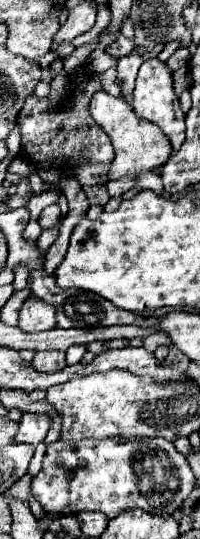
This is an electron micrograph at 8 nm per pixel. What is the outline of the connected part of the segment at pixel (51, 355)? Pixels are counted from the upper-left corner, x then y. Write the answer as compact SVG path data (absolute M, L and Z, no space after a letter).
M37 352L31 366L37 372L57 372L61 368L65 368L65 352Z

